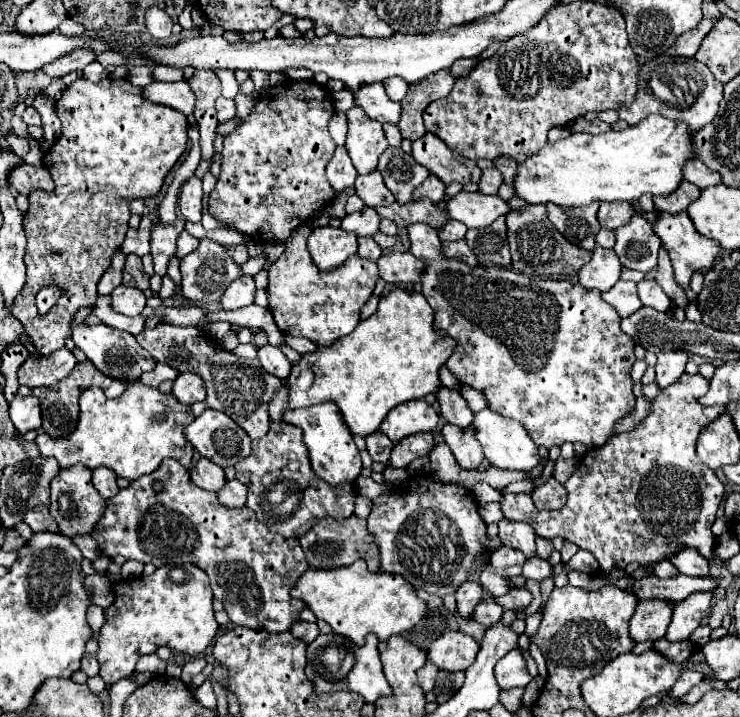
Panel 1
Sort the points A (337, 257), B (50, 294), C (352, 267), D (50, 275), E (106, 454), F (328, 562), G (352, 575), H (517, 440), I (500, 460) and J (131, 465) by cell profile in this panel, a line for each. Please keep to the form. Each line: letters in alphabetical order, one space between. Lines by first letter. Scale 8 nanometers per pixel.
A
B
C
D
E J
F
G
H I

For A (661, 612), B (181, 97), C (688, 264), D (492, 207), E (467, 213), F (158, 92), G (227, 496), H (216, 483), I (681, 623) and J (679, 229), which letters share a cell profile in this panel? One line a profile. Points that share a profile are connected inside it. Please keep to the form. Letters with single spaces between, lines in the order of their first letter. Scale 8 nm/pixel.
A
B F
C J
D E
G
H
I

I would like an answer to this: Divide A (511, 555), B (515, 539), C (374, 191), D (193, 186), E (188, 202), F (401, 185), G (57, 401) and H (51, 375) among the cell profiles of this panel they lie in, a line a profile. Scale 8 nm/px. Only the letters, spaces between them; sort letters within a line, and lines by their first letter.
A
B
C
D E
F
G
H

